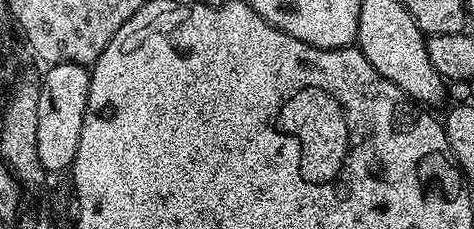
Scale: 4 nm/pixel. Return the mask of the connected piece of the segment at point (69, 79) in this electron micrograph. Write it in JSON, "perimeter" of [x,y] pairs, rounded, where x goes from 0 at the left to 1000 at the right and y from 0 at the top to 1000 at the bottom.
{"perimeter":[[[122,275],[103,284],[91,306],[93,341],[80,354],[80,694],[89,694],[89,729],[103,760],[150,742],[156,694],[165,677],[165,607],[173,607],[173,520],[181,502],[181,432],[186,428],[188,306],[175,284],[156,275]]]}

